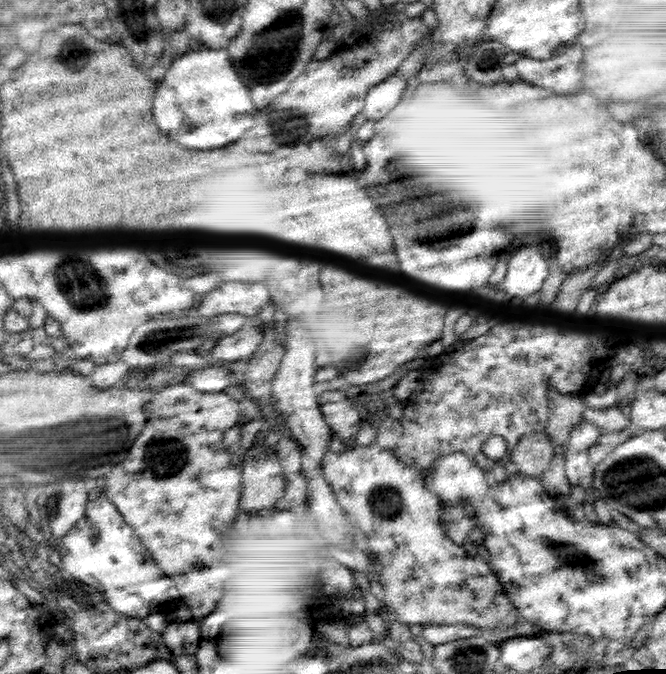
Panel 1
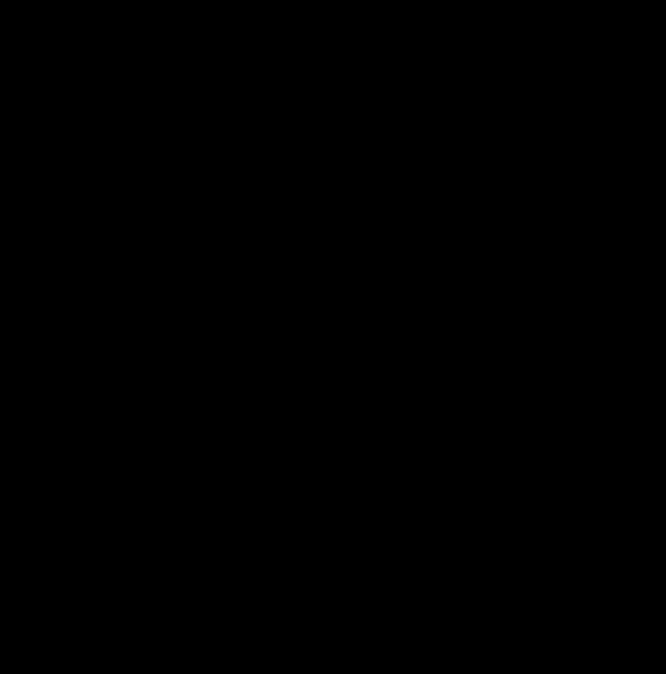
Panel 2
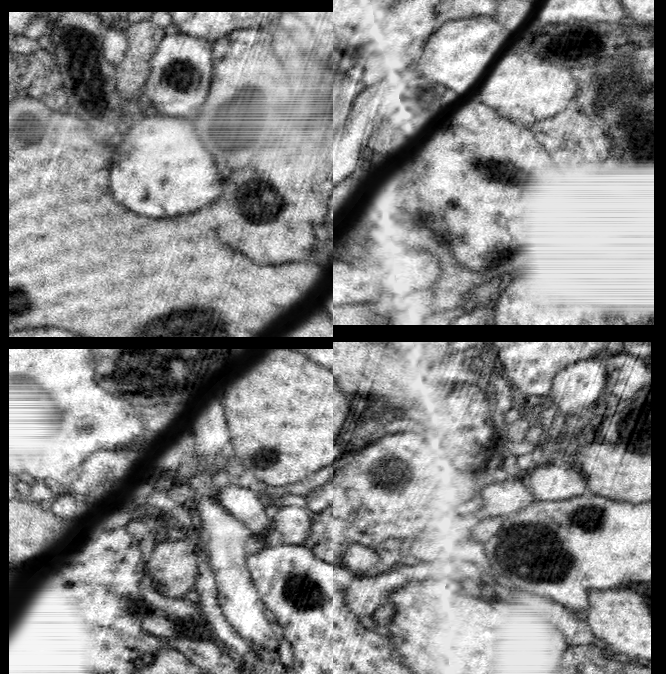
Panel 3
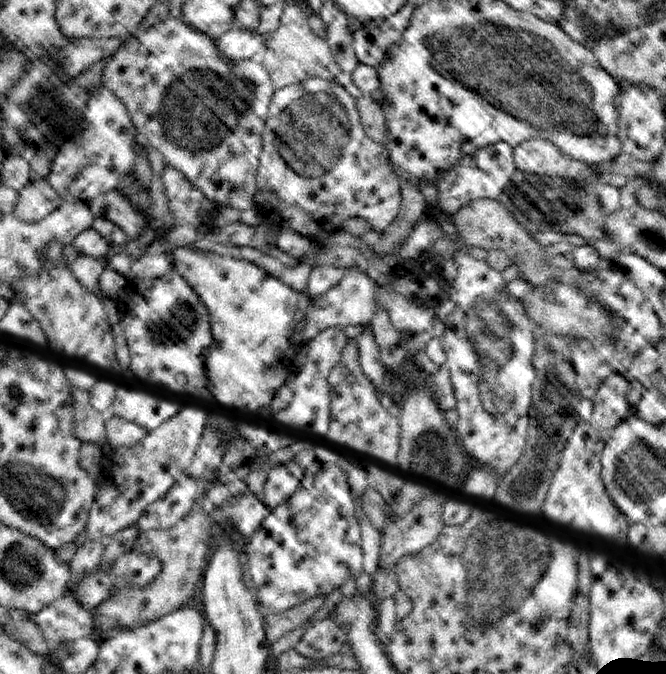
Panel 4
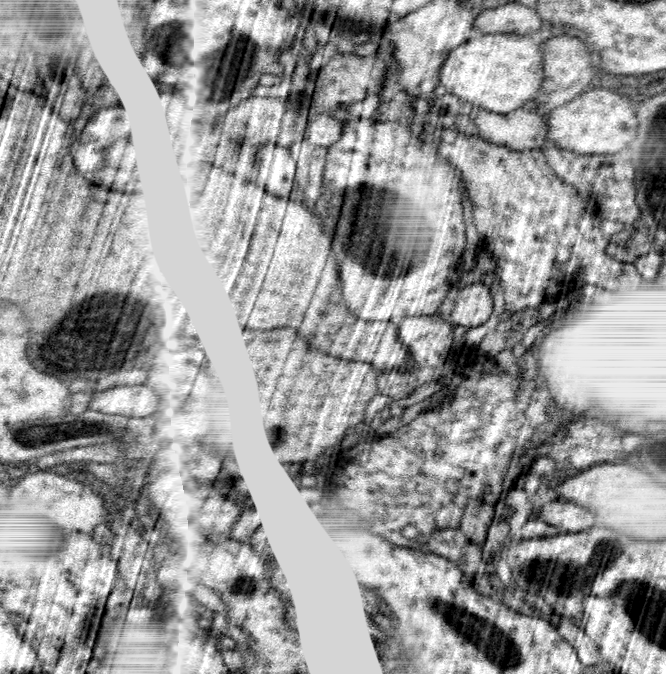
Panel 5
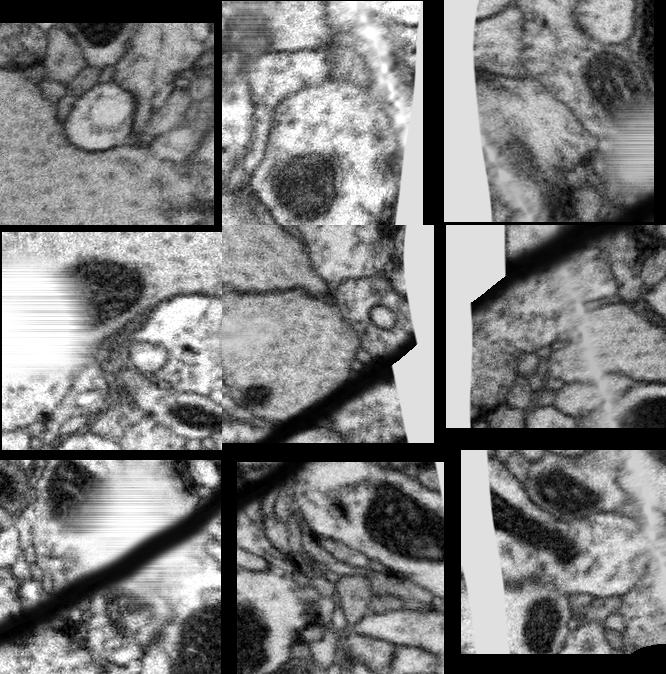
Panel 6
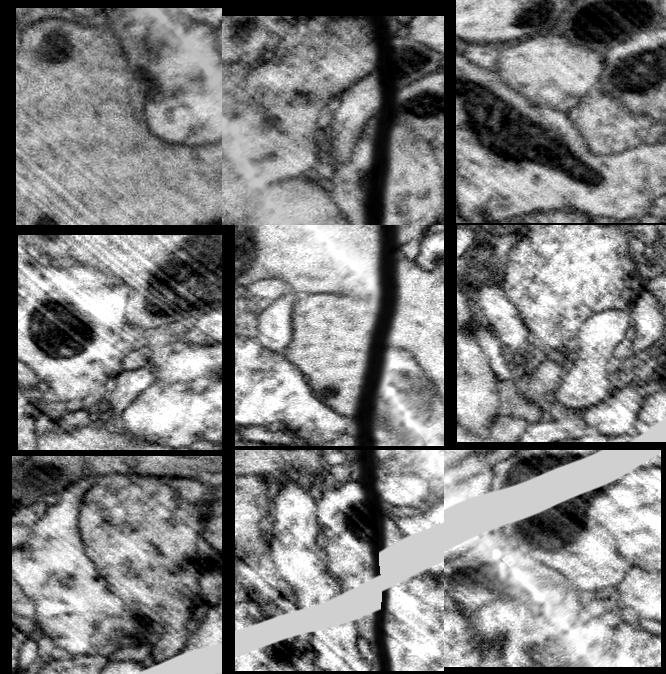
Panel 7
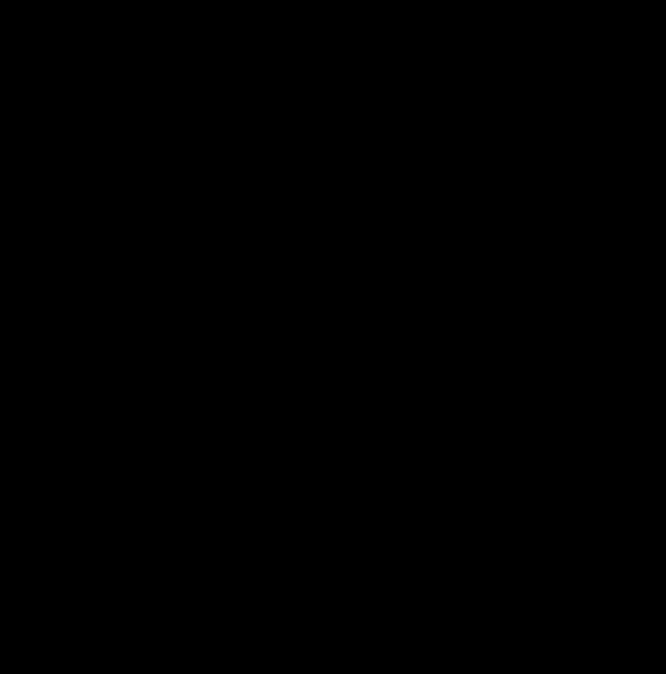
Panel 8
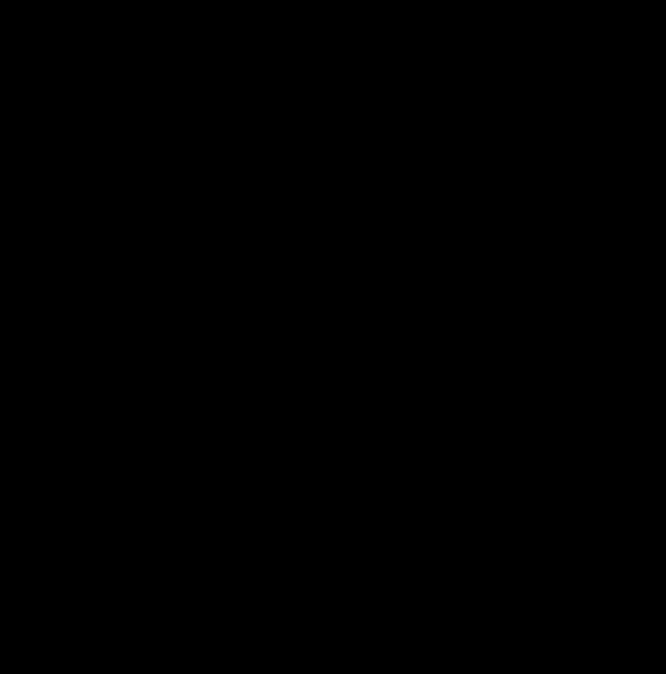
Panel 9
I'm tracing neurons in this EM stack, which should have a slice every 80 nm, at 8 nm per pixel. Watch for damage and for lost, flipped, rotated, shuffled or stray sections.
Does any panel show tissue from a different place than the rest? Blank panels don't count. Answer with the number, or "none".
4

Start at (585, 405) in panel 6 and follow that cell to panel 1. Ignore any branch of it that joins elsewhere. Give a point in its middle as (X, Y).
(649, 410)

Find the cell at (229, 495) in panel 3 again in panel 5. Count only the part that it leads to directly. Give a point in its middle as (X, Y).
(215, 517)

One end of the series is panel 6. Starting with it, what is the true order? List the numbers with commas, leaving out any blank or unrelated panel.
6, 5, 1, 3, 7

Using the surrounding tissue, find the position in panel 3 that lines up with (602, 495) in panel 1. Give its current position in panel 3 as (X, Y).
(496, 566)

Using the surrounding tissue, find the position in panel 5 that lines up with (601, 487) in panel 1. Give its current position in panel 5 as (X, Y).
(512, 572)

